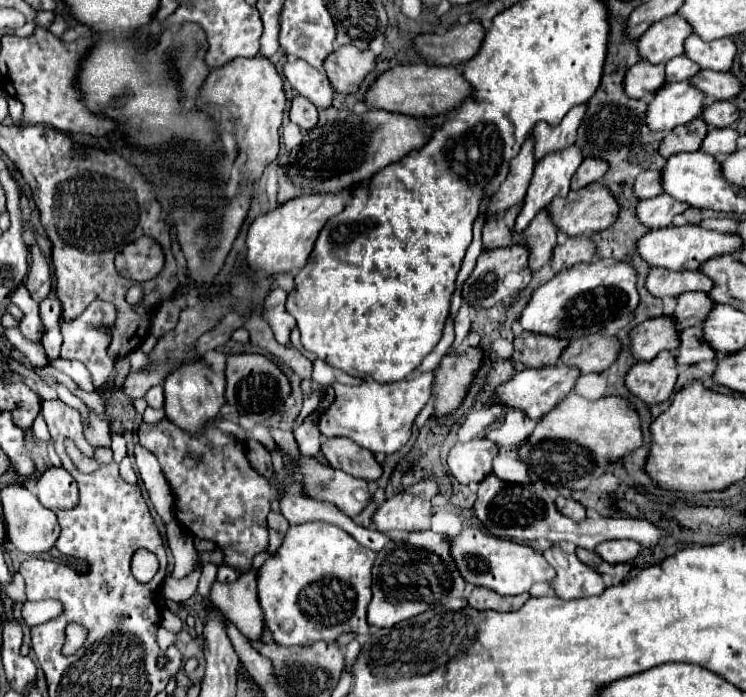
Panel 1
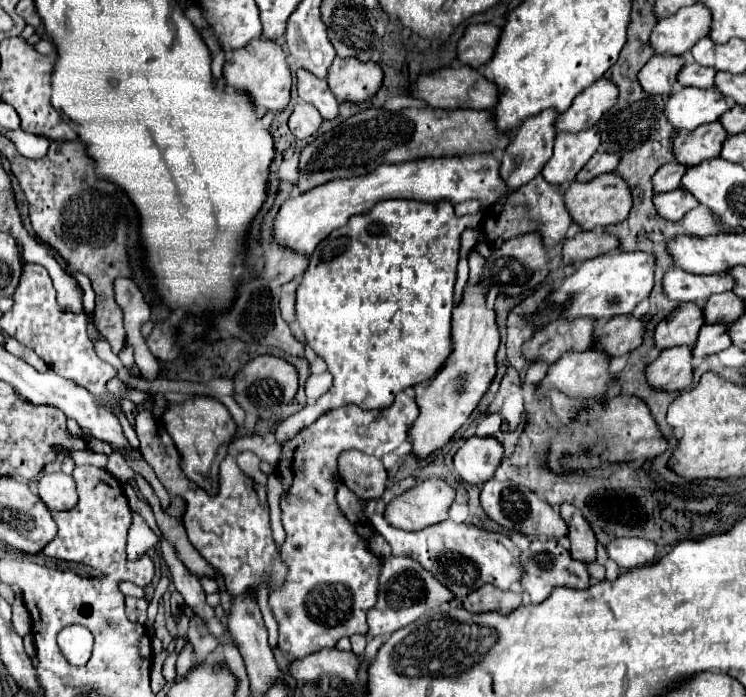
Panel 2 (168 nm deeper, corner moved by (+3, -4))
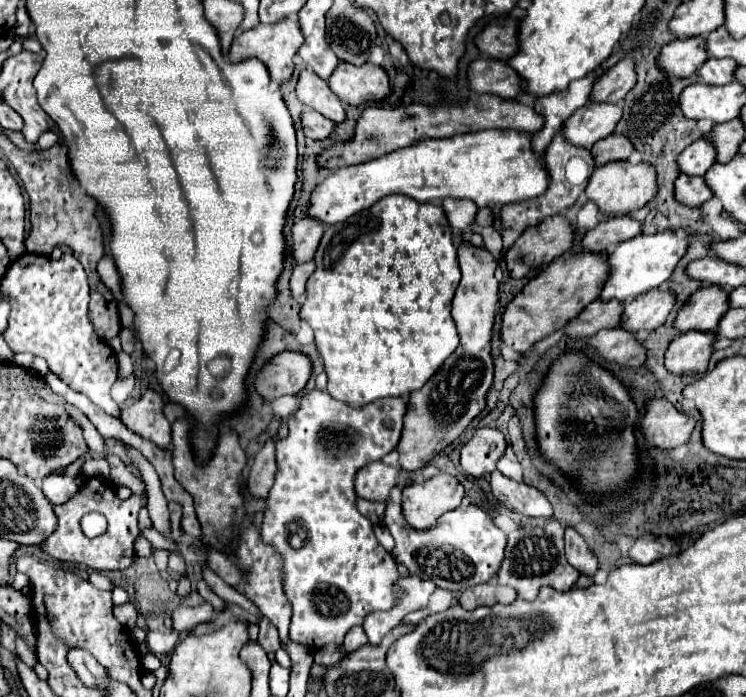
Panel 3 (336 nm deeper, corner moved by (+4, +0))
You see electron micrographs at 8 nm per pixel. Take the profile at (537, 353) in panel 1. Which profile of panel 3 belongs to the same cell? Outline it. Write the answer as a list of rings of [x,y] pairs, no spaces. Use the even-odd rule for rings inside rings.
[[[593,301],[565,327],[567,337],[593,337],[601,329],[621,325],[623,303],[621,301]]]

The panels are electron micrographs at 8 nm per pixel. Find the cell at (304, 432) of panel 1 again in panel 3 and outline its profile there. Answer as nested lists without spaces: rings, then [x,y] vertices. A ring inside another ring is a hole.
[[[359,499],[357,505],[359,505],[359,511],[361,511],[369,521],[373,521],[373,523],[383,523],[383,513],[385,513],[387,503],[371,503],[371,501]]]

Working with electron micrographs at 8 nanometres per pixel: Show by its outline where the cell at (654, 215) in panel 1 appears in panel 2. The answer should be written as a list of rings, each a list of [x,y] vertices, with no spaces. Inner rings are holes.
[[[674,189],[668,193],[656,193],[654,195],[654,207],[658,211],[658,215],[666,221],[680,221],[690,209],[694,209],[698,205],[698,201],[694,197],[690,197],[690,193],[686,193],[684,189]]]

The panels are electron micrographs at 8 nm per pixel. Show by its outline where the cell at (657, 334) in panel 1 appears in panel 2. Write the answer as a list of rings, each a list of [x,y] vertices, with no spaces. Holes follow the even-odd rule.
[[[680,303],[666,319],[662,319],[654,329],[654,347],[664,351],[670,347],[686,345],[692,347],[698,329],[702,327],[702,311],[696,303]]]

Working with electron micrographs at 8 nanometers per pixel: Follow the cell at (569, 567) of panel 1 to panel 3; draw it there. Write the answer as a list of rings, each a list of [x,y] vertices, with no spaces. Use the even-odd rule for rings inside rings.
[[[525,527],[525,529],[517,529],[517,531],[507,535],[505,559],[495,575],[495,583],[509,585],[517,591],[519,599],[533,601],[543,585],[549,585],[557,591],[569,591],[575,585],[577,577],[579,577],[577,569],[573,569],[569,565],[569,561],[565,559],[563,539],[547,535],[539,527],[533,527],[533,529]]]

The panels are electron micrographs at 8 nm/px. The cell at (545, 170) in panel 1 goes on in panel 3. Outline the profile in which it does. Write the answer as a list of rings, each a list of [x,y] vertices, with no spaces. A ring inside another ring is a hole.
[[[589,101],[565,121],[565,137],[573,141],[573,145],[589,149],[595,141],[613,133],[621,115],[623,109],[619,105]]]

